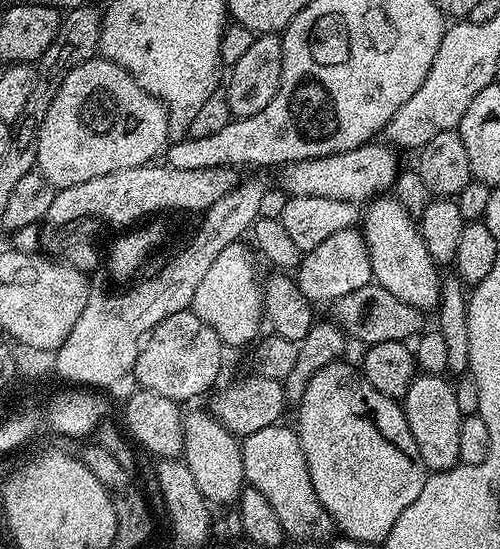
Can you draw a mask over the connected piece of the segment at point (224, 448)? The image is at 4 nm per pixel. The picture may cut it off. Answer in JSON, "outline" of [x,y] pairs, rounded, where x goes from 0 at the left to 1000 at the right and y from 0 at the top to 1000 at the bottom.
{"outline":[[[416,747],[410,749],[386,749],[380,756],[376,750],[368,758],[366,840],[374,854],[382,854],[382,869],[390,869],[390,883],[398,883],[398,898],[406,898],[406,905],[420,920],[434,920],[434,916],[466,920],[482,903],[484,891],[494,885],[486,862],[482,809],[476,794],[458,787]]]}

